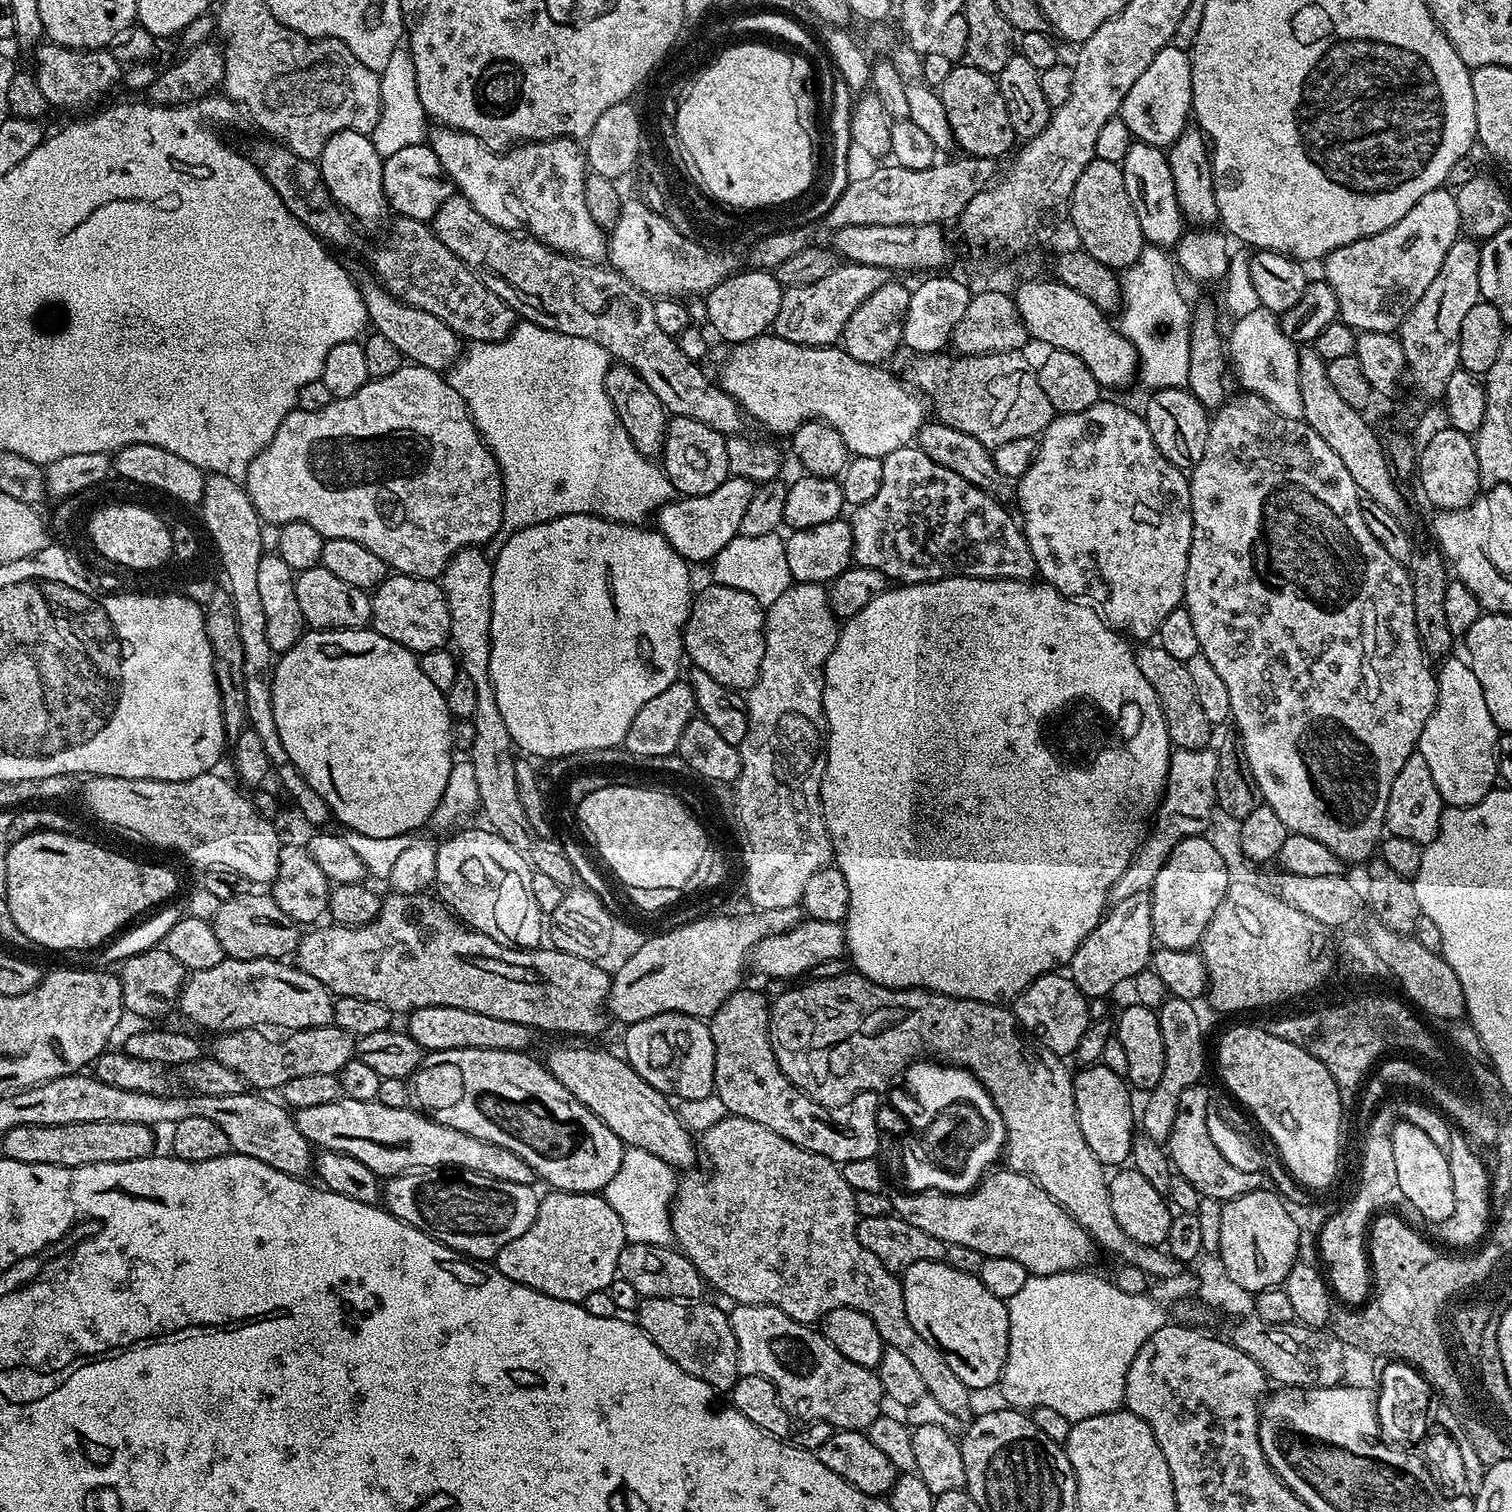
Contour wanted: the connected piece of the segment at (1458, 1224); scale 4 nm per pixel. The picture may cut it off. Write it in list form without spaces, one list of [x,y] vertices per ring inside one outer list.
[[[1456,1130],[1453,1133],[1453,1136],[1448,1140],[1448,1144],[1446,1140],[1446,1151],[1450,1162],[1450,1178],[1454,1178],[1454,1214],[1450,1214],[1450,1218],[1446,1218],[1441,1224],[1435,1225],[1434,1231],[1436,1231],[1437,1236],[1435,1236],[1435,1239],[1449,1249],[1468,1250],[1479,1245],[1489,1231],[1488,1206],[1490,1207],[1490,1192],[1485,1185],[1484,1188],[1480,1185],[1483,1180],[1484,1183],[1486,1180],[1485,1161],[1473,1151],[1463,1132]]]

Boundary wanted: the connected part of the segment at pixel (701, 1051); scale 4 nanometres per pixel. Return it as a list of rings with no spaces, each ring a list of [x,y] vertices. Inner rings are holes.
[[[681,1012],[658,1014],[642,1022],[627,1025],[623,1055],[628,1064],[654,1090],[677,1101],[706,1098],[714,1092],[714,1042],[712,1029],[703,1019]]]

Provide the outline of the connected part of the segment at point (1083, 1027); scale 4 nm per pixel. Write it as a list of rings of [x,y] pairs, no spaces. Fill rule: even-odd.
[[[1059,971],[1048,972],[1040,976],[1026,990],[1018,993],[1014,1001],[1016,1023],[1041,1049],[1055,1052],[1064,1058],[1075,1053],[1082,1034],[1086,1034],[1090,1017],[1088,1014],[1089,997],[1078,990],[1071,975],[1060,976]]]

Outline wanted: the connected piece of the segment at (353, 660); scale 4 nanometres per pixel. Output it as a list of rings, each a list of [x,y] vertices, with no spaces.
[[[371,627],[308,630],[300,637],[300,641],[290,646],[290,650],[279,653],[272,669],[272,701],[278,738],[282,738],[282,746],[286,746],[286,754],[290,754],[290,762],[294,762],[298,774],[302,774],[308,785],[324,799],[331,815],[345,824],[343,826],[345,829],[358,834],[367,834],[369,838],[394,838],[408,836],[415,828],[422,827],[424,823],[427,825],[431,821],[446,790],[446,778],[450,778],[450,770],[454,763],[452,747],[454,717],[448,711],[447,695],[440,692],[438,686],[434,686],[434,682],[426,678],[426,674],[422,674],[417,653],[372,631]]]

